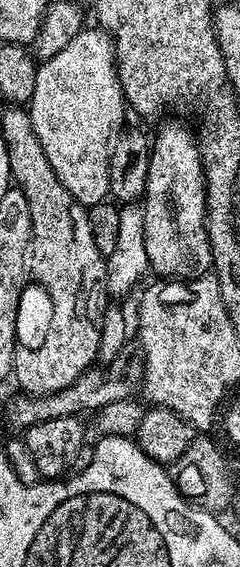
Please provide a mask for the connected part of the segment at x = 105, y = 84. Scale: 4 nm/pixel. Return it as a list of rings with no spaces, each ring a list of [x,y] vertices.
[[[82,28],[69,41],[67,48],[55,52],[55,56],[44,59],[38,65],[35,92],[27,104],[31,128],[35,128],[35,136],[39,136],[43,152],[47,152],[47,161],[51,163],[51,168],[55,168],[59,184],[63,184],[63,188],[67,188],[67,192],[71,192],[71,196],[75,196],[75,200],[79,200],[79,204],[86,208],[110,197],[109,152],[113,139],[126,125],[125,110],[127,114],[125,93],[117,75],[117,56],[113,52],[113,40],[104,30],[92,29]]]

